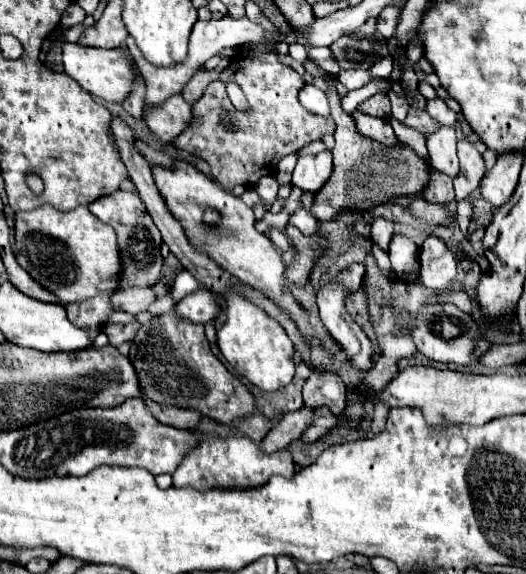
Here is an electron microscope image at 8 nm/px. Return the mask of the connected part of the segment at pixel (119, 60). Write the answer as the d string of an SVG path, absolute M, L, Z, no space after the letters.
M64 42L62 56L64 56L64 72L90 94L108 102L122 102L130 94L134 82L134 70L130 68L130 60L126 52L122 52L120 48L104 50L104 48L84 46L78 42Z

